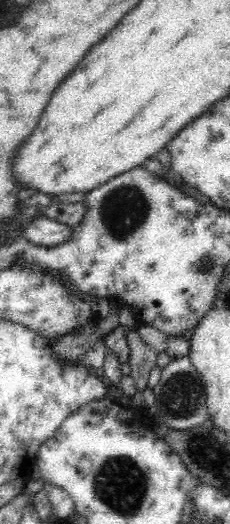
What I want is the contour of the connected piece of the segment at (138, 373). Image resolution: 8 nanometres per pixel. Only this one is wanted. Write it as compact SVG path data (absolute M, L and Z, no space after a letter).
M137 330L127 334L127 346L129 349L129 364L132 368L131 376L135 380L137 390L144 391L148 386L148 377L152 368L156 365L159 352L152 346L144 344Z

